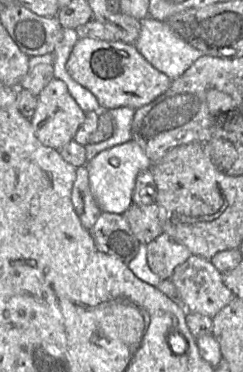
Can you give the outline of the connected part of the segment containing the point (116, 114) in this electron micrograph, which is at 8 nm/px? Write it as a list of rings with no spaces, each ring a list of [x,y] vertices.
[[[120,107],[107,110],[114,121],[114,132],[110,138],[100,143],[85,145],[86,161],[92,160],[101,151],[132,140],[131,126],[135,109]]]

